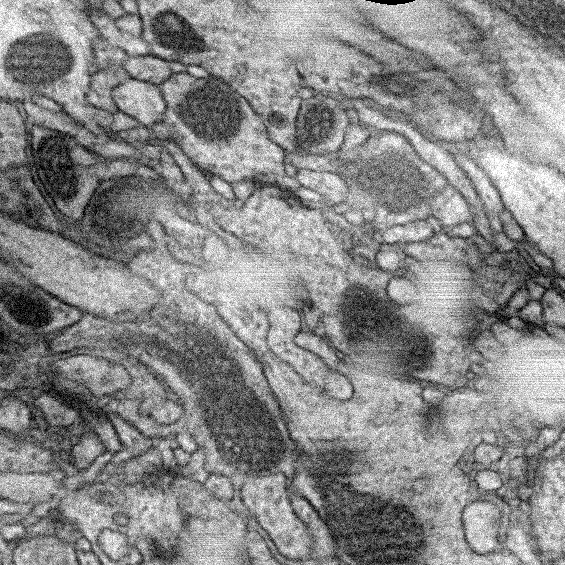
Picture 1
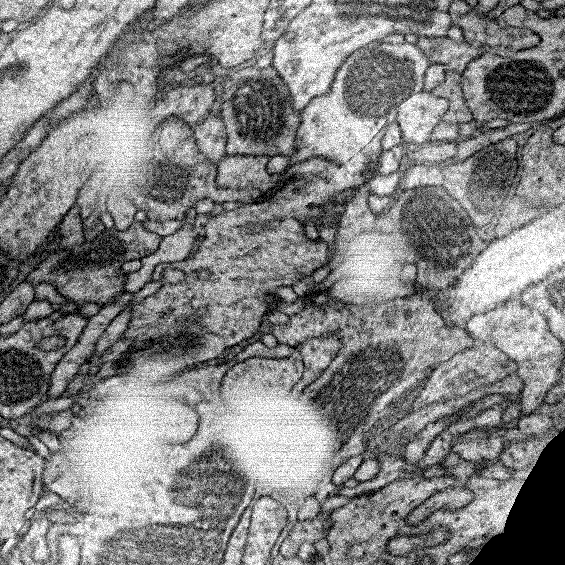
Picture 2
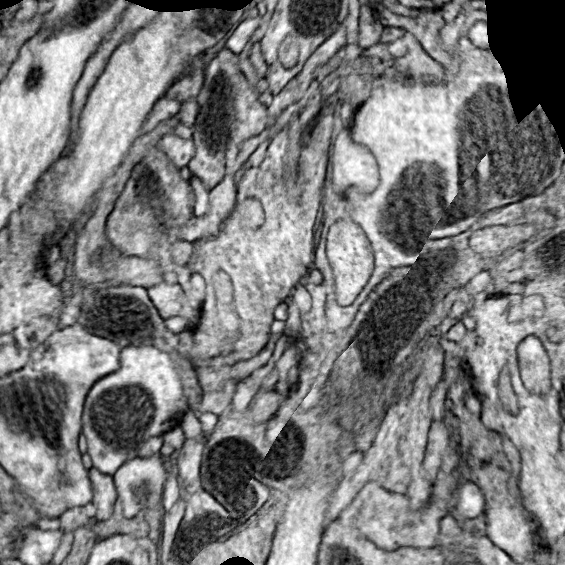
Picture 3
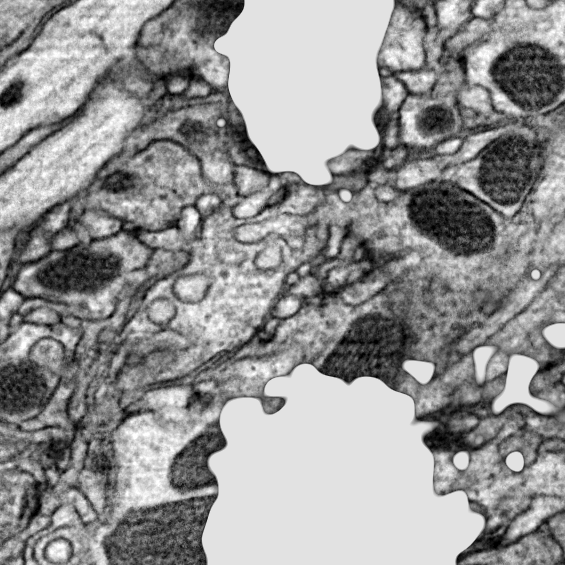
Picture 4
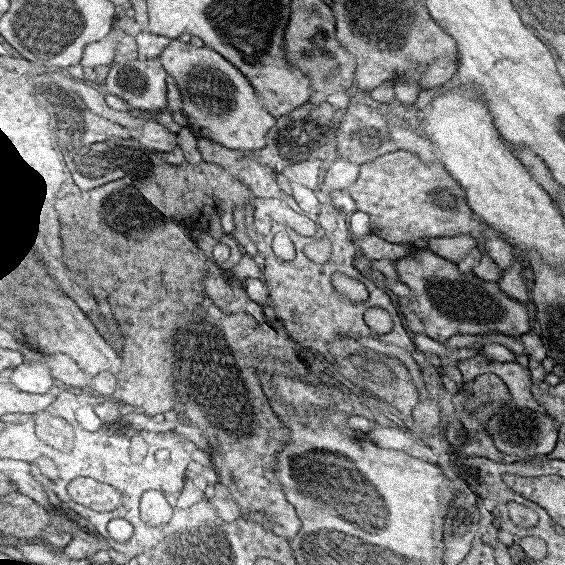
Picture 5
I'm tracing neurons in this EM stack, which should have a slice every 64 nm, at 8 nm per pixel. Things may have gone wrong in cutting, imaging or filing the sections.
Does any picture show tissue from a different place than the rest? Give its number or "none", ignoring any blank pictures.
none

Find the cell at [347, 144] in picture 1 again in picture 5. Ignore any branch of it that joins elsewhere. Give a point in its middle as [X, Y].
[342, 174]

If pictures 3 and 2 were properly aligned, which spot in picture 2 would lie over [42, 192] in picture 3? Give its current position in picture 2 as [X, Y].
[118, 57]

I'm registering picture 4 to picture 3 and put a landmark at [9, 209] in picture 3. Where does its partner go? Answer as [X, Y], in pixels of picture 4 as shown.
[118, 48]

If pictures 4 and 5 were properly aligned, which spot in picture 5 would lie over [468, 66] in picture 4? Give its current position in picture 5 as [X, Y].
[108, 24]

